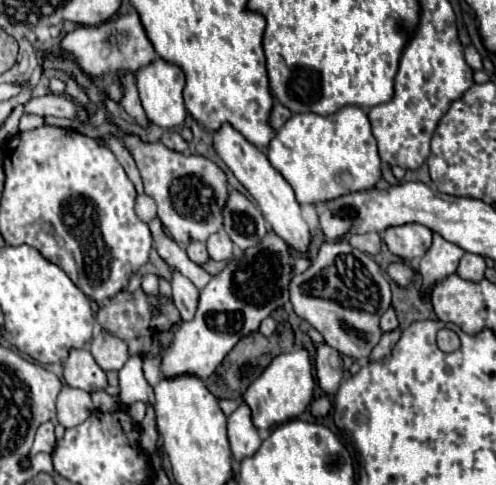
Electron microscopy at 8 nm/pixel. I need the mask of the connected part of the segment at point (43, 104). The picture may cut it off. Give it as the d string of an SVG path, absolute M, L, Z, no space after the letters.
M45 95L45 97L39 97L39 99L29 99L25 103L25 113L35 113L35 115L41 115L41 117L47 117L47 115L77 117L81 121L85 121L85 117L87 117L87 113L79 105L75 105L69 99L57 97L57 95Z

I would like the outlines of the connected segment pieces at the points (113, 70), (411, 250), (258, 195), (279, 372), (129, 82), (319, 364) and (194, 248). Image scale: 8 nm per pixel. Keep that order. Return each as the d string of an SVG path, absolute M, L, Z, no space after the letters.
M131 11L127 15L121 15L119 19L115 21L107 21L99 27L79 27L71 33L65 35L65 39L61 41L61 49L65 55L69 57L75 57L77 63L81 65L81 69L95 77L97 81L107 81L109 75L115 75L115 81L107 87L107 93L119 101L121 99L121 89L119 89L119 83L117 83L117 75L123 73L123 71L131 71L131 73L137 73L139 67L151 63L157 53L153 49L153 43L149 41L145 29L143 29L143 23L137 15L137 11Z
M417 223L385 229L381 235L389 251L405 261L421 259L433 241L433 233L425 225L417 225Z
M223 125L213 135L215 135L215 151L221 155L225 165L233 171L233 175L241 181L241 185L253 195L253 199L257 201L257 205L263 211L265 221L275 231L275 235L279 235L291 249L295 249L299 253L309 253L311 233L309 233L309 225L305 223L305 219L301 215L301 205L297 203L291 185L283 179L283 175L277 169L273 169L267 155L261 149L257 149L255 145L251 145L231 125Z
M295 349L293 353L283 353L271 361L271 365L245 391L243 403L251 409L251 421L257 429L271 429L273 425L299 417L311 403L313 387L315 381L311 375L309 353L305 349Z
M123 75L123 99L121 99L121 105L123 105L125 111L127 111L131 117L135 117L141 125L147 123L145 111L143 111L141 101L139 101L137 85L135 85L135 75Z
M315 343L315 373L319 387L325 393L335 393L343 379L341 355L327 343Z
M191 241L191 243L185 247L185 251L187 251L189 259L191 259L193 263L197 263L197 265L203 265L203 263L209 261L209 255L207 255L207 247L205 247L205 243Z

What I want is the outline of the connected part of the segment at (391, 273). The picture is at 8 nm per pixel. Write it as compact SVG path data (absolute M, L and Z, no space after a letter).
M393 263L393 265L389 265L387 277L405 287L405 285L409 285L409 281L413 279L413 269L407 267L407 265L403 265L403 263Z

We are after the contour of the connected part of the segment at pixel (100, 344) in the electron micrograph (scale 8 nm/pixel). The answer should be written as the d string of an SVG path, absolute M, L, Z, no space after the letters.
M99 331L93 337L89 351L103 371L119 371L129 359L125 341L109 335L107 331Z

